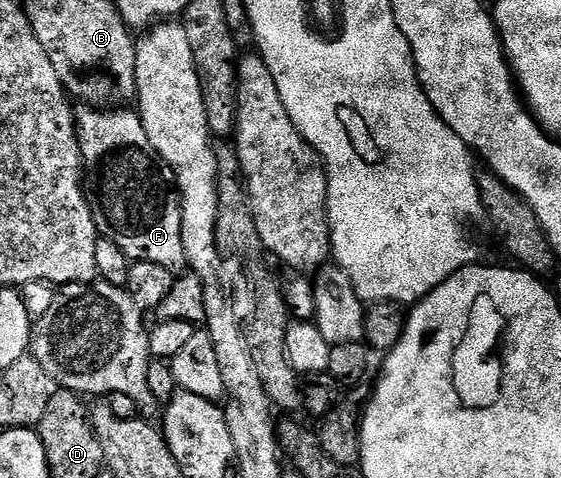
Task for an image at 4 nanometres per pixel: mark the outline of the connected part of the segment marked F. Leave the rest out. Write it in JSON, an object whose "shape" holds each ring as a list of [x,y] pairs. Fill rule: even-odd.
{"shape":[[[83,108],[75,115],[75,131],[83,157],[87,202],[100,235],[113,240],[132,262],[161,264],[161,268],[169,268],[172,272],[186,271],[185,244],[181,240],[183,200],[174,181],[161,169],[161,159],[153,144],[149,144],[149,136],[145,136],[138,113],[131,108]]]}

